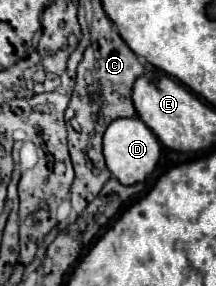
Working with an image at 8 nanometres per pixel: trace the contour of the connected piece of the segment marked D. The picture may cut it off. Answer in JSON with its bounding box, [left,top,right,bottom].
[104,118,162,184]

